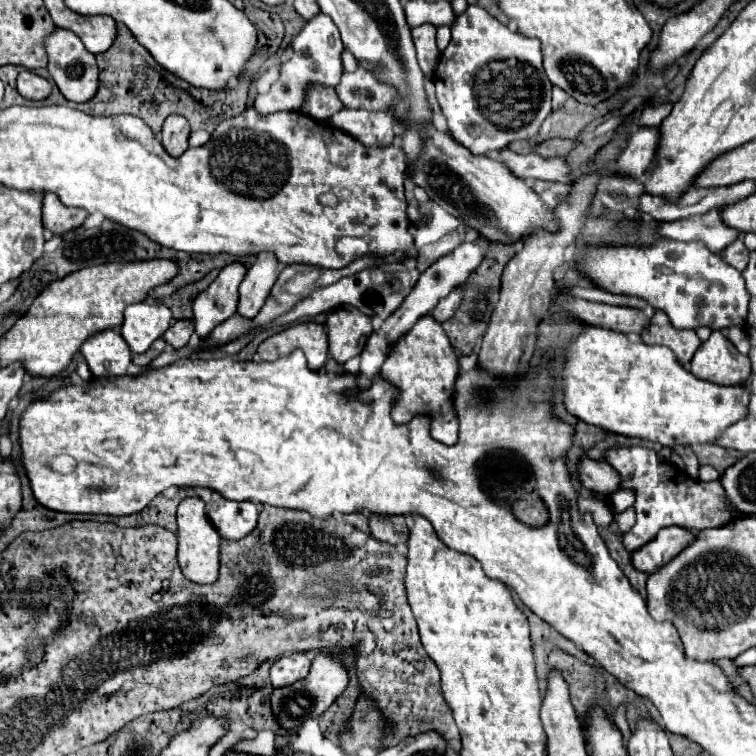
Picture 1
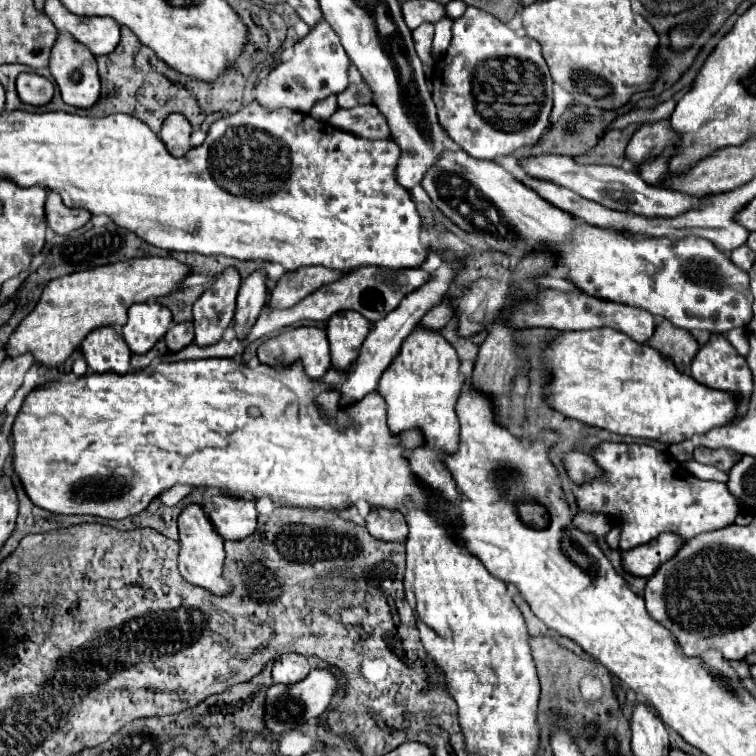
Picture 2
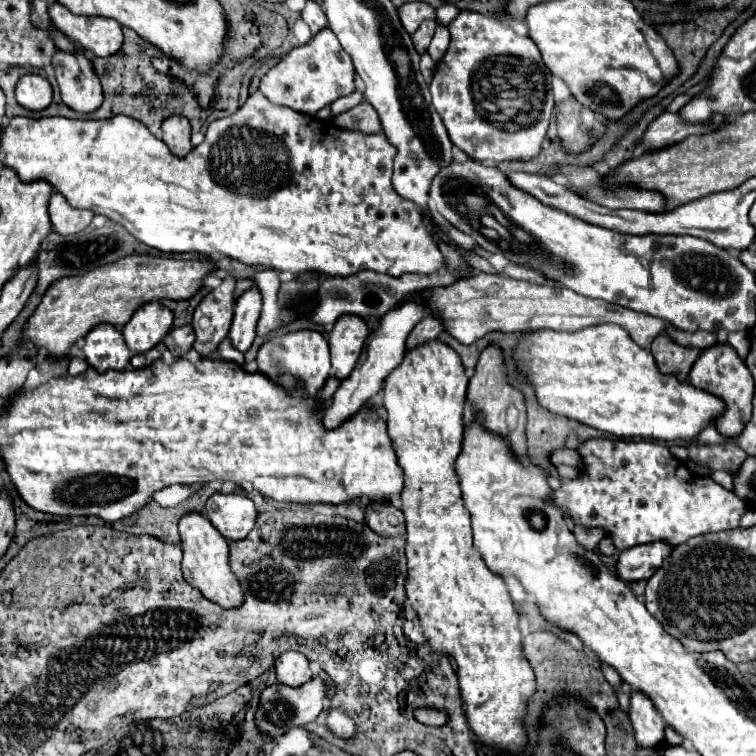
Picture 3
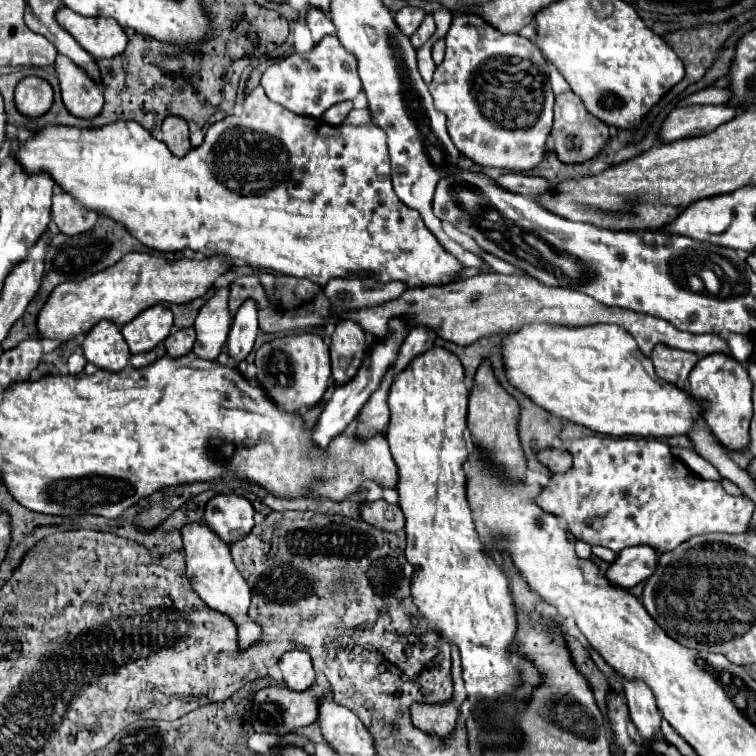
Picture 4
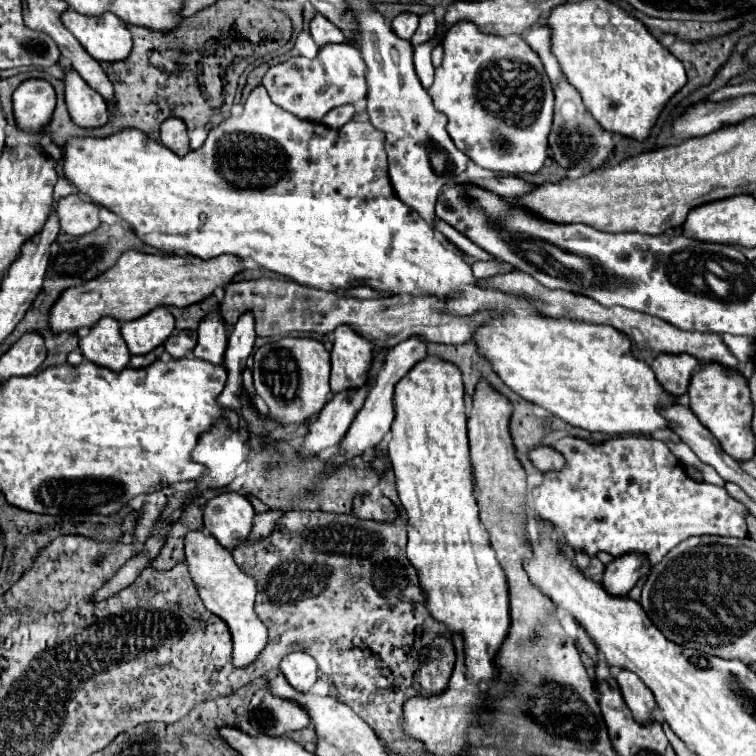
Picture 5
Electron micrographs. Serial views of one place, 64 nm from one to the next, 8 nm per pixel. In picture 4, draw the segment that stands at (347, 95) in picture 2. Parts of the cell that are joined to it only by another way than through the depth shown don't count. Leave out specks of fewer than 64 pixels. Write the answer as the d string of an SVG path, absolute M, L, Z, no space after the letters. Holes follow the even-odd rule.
M346 100L346 102L340 102L340 104L334 104L332 108L328 108L328 112L324 112L324 120L332 126L338 126L344 122L346 114L352 110L352 102Z

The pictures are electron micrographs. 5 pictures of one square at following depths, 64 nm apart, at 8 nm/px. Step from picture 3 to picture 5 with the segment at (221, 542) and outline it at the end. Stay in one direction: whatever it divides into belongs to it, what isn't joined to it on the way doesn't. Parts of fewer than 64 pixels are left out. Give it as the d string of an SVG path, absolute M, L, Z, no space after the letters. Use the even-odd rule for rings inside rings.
M190 530L184 540L186 546L186 564L190 570L190 578L196 584L196 590L204 602L204 606L220 616L230 632L234 642L232 660L236 666L248 666L256 660L258 652L264 648L268 640L266 626L258 620L254 614L254 598L256 598L256 582L248 574L244 574L236 562L232 560L232 554L228 548L224 548L214 536L206 534L204 530Z

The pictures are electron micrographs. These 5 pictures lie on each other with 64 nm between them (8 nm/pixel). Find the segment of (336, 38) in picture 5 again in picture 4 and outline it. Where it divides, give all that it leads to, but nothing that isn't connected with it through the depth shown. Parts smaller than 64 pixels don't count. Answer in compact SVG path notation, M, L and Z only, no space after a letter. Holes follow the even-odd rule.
M308 8L308 14L306 14L306 24L310 26L312 30L312 38L314 42L318 42L322 36L326 34L336 34L336 28L334 24L330 22L330 18L320 10L320 8Z

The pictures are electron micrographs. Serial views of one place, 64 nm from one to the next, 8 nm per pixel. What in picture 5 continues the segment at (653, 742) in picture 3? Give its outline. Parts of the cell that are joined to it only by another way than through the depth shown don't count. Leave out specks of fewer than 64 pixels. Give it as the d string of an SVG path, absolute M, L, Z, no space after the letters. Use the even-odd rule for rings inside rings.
M620 670L616 674L616 680L620 684L620 690L622 690L622 696L634 716L634 720L638 724L650 724L652 720L652 712L656 708L656 700L654 700L654 694L652 690L632 672L624 672Z

